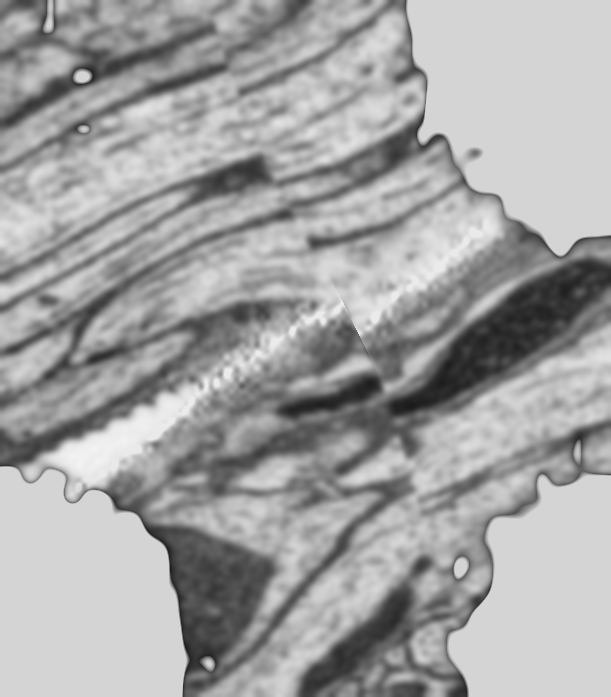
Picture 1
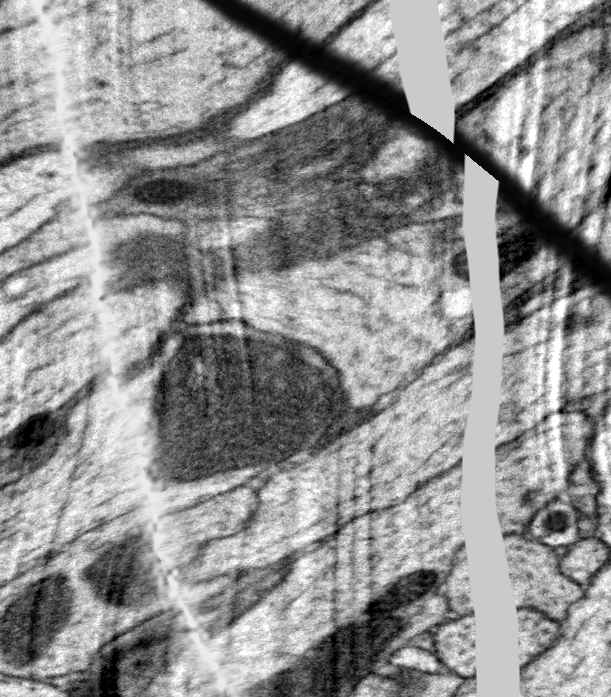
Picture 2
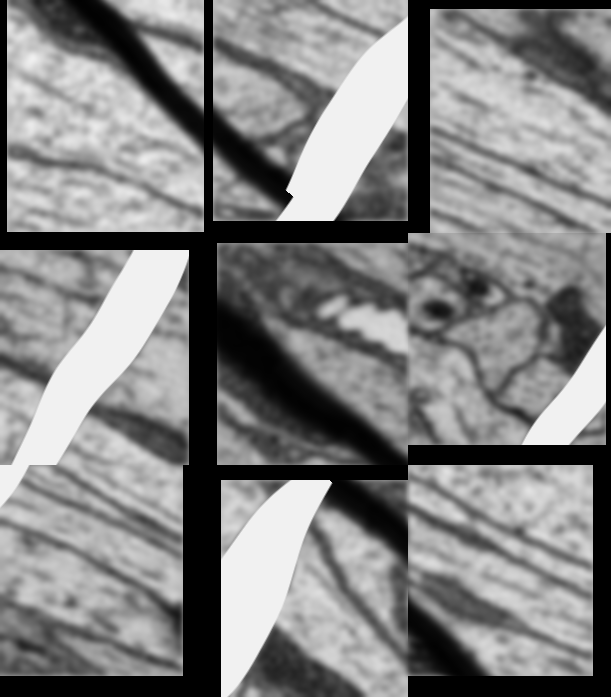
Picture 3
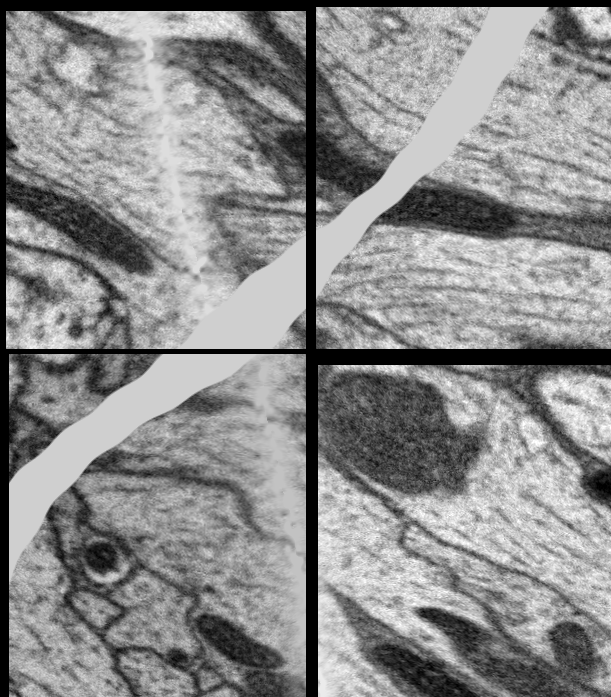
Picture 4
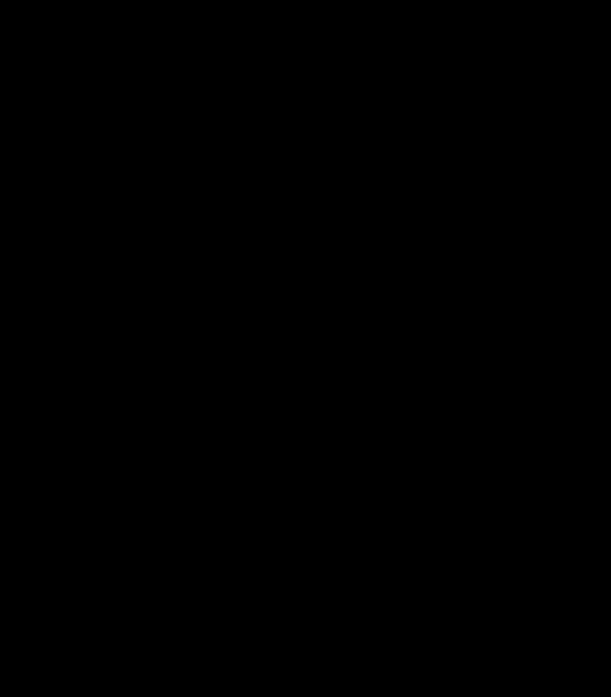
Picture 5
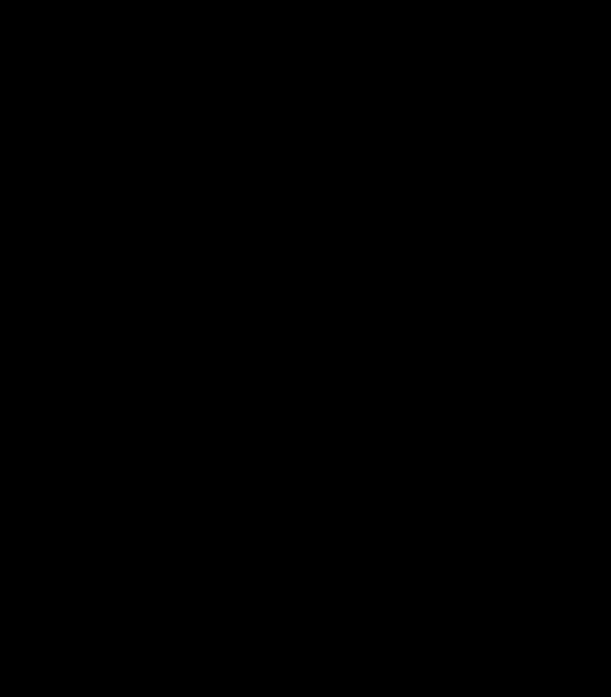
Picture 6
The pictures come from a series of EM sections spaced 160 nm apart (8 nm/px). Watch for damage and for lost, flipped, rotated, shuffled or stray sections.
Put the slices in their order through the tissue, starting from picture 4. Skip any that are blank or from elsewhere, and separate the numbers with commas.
4, 2, 3, 1

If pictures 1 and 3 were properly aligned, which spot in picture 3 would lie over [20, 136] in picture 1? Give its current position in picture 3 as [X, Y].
[176, 444]

